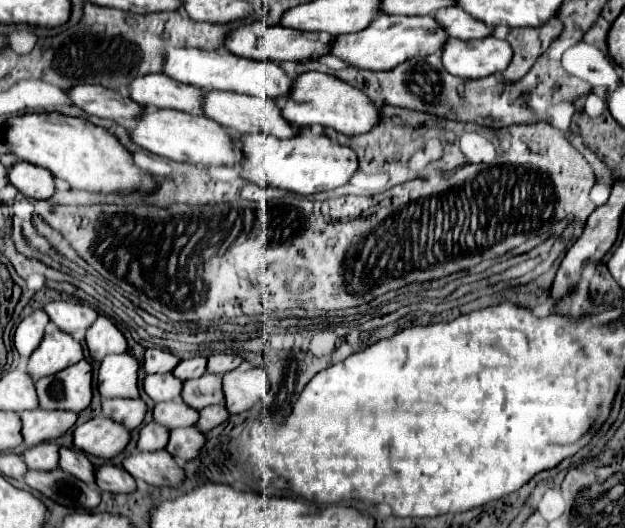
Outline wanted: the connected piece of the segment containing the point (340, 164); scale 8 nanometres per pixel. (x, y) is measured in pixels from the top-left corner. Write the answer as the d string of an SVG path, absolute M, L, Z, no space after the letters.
M297 127L297 137L275 139L263 133L245 133L235 137L235 145L241 153L239 171L241 177L259 187L279 187L285 191L313 195L341 187L357 171L357 155L353 149L331 141L325 133L313 127Z

